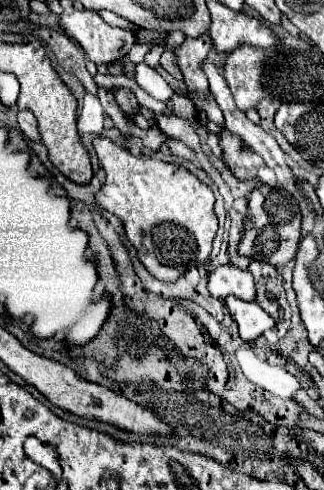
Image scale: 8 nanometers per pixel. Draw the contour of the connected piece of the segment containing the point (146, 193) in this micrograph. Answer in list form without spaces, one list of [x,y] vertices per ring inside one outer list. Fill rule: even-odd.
[[[107,137],[93,139],[93,147],[107,173],[95,199],[105,211],[123,221],[127,239],[137,249],[137,257],[145,269],[159,281],[175,283],[185,271],[205,263],[217,233],[213,191],[185,167],[131,155]]]

